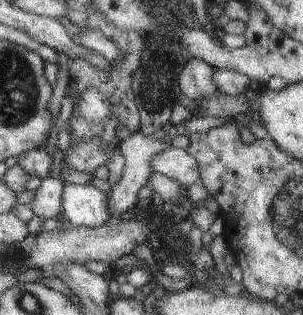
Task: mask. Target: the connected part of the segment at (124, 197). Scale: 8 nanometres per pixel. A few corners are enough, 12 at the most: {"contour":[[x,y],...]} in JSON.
{"contour":[[137,130],[120,140],[120,180],[110,186],[111,220],[130,213],[154,173],[150,158],[168,146]]}

